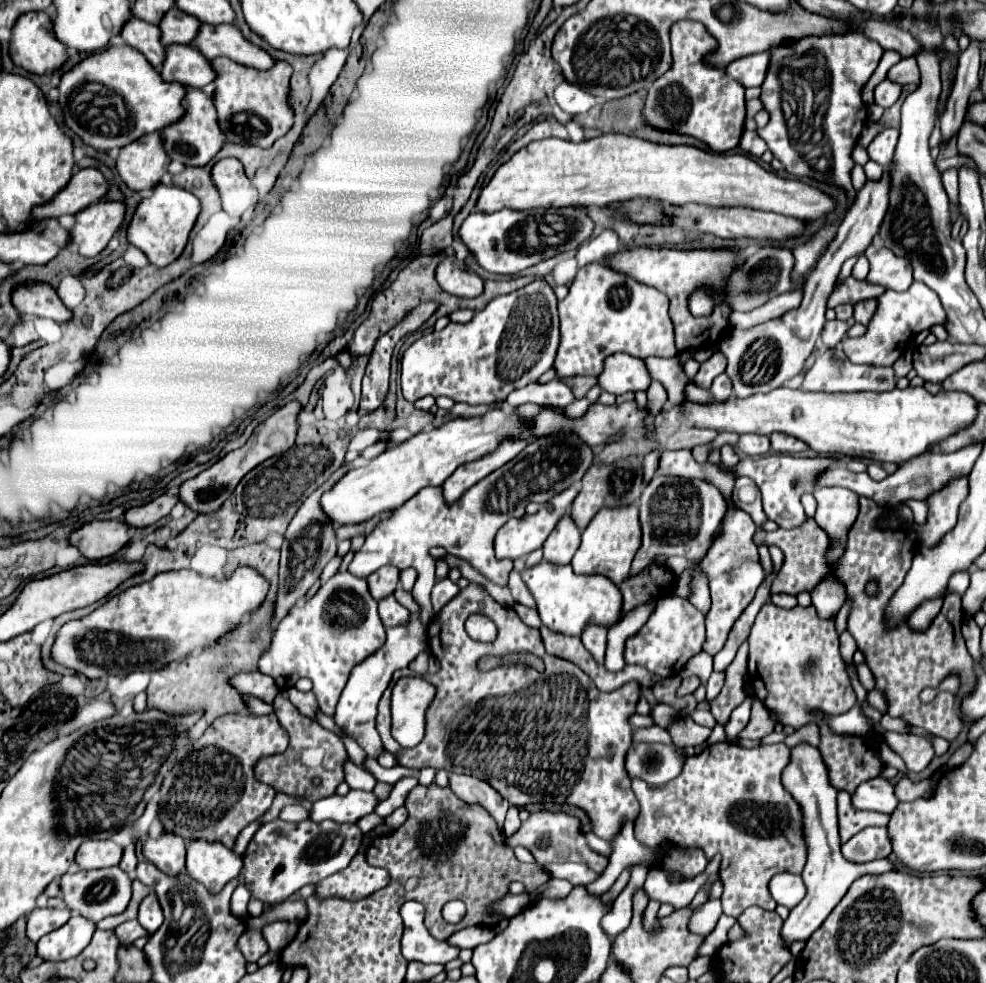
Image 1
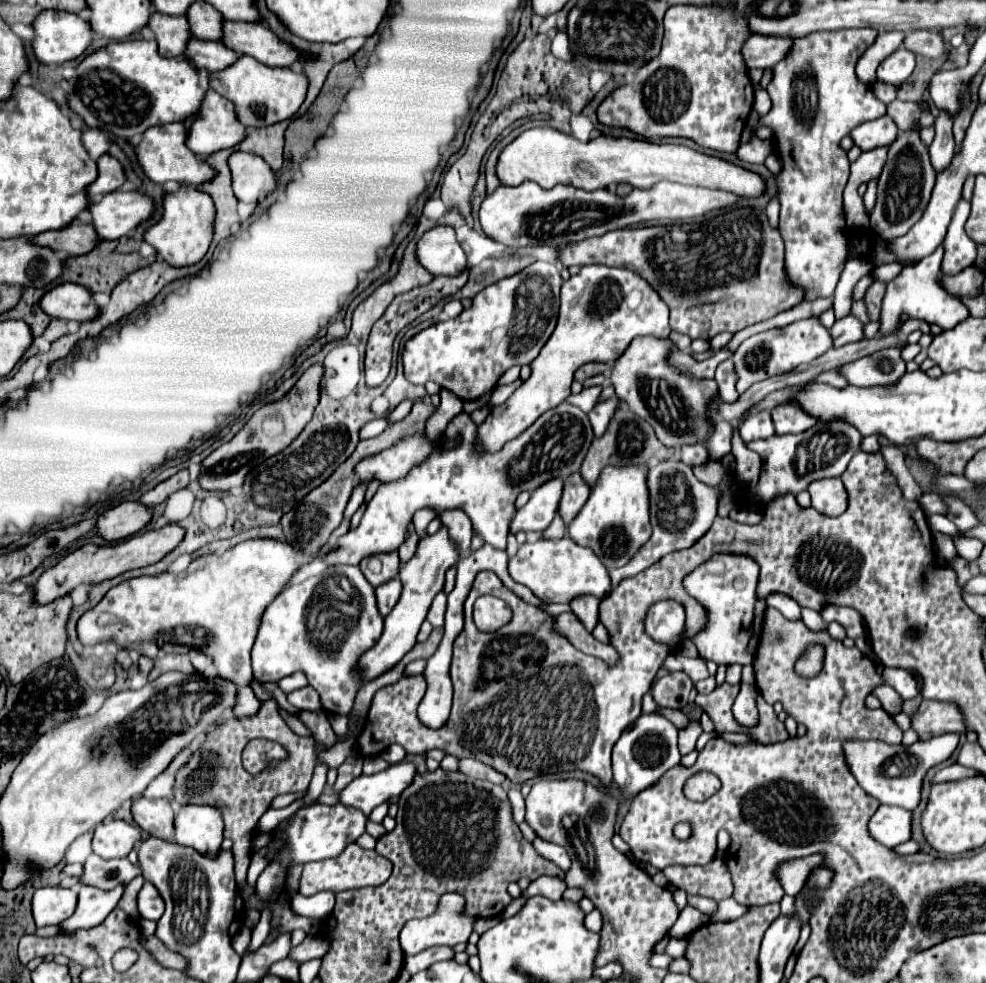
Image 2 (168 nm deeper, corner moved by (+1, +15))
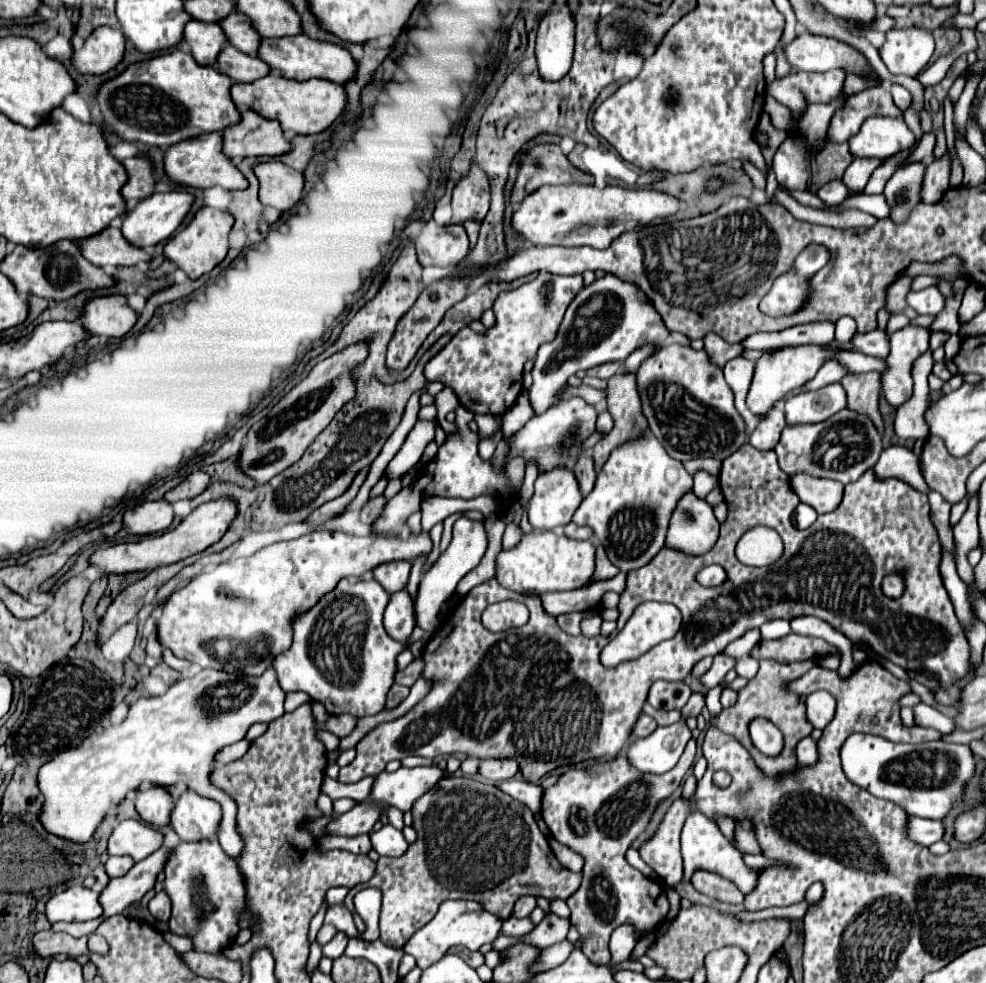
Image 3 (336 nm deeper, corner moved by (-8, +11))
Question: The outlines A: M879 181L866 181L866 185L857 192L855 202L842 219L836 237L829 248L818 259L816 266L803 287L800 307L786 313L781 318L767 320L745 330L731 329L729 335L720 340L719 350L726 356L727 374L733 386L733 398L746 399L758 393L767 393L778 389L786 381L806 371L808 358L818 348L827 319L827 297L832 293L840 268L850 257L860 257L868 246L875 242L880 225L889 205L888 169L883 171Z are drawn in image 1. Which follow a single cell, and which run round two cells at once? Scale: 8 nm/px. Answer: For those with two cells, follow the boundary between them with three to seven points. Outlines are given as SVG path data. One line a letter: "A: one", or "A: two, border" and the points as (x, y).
A: one

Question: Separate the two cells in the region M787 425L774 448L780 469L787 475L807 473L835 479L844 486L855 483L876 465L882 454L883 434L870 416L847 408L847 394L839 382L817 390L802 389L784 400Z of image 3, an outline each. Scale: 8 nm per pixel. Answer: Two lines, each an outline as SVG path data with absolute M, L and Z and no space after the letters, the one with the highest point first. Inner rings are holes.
M839 382L817 390L802 389L784 400L787 424L814 424L826 421L847 408L847 394Z
M845 408L826 418L826 421L814 424L787 424L774 451L780 469L789 476L807 473L814 477L835 479L846 486L858 481L866 470L871 470L883 449L883 434L871 421L870 416Z

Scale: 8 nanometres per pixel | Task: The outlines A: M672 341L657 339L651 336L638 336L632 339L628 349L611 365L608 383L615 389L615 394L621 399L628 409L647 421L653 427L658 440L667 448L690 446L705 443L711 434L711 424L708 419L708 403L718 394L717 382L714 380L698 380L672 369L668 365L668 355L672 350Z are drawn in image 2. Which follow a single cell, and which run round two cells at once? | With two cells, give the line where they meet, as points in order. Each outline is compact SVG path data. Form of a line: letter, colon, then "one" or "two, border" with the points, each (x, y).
A: one

